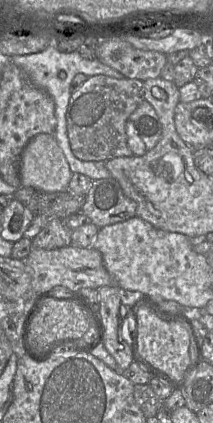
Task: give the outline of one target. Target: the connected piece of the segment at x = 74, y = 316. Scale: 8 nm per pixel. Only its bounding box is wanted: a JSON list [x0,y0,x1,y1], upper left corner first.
[25,298,89,354]

